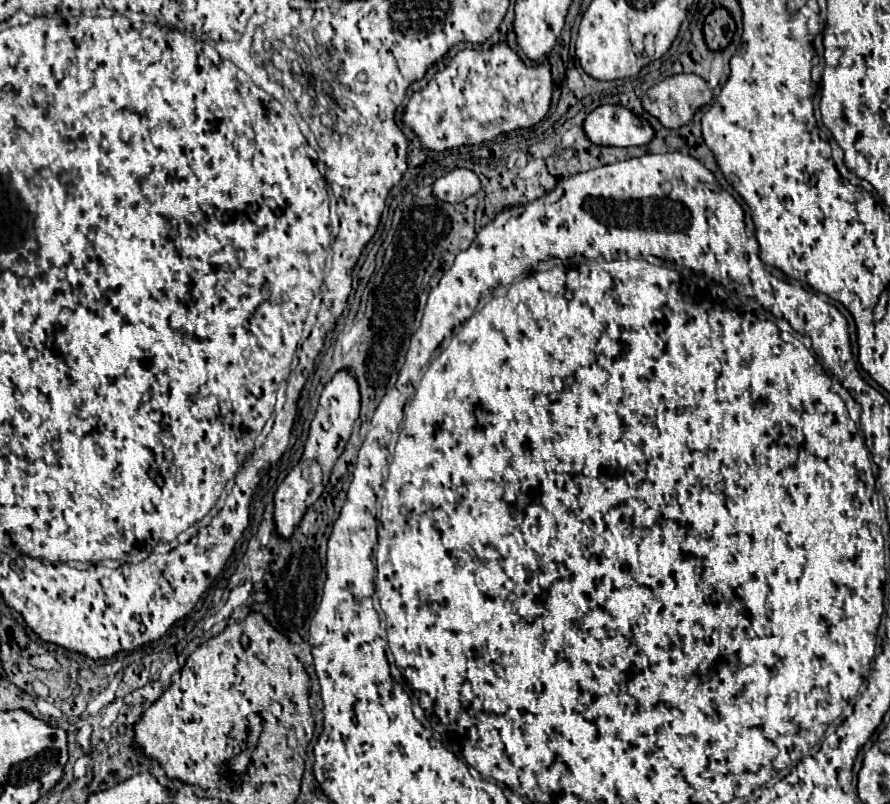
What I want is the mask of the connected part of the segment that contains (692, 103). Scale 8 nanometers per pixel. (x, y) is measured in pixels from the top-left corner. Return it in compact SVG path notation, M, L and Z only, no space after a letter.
M676 74L652 86L642 98L642 108L658 118L664 128L680 128L710 100L712 92L704 78L696 74Z

